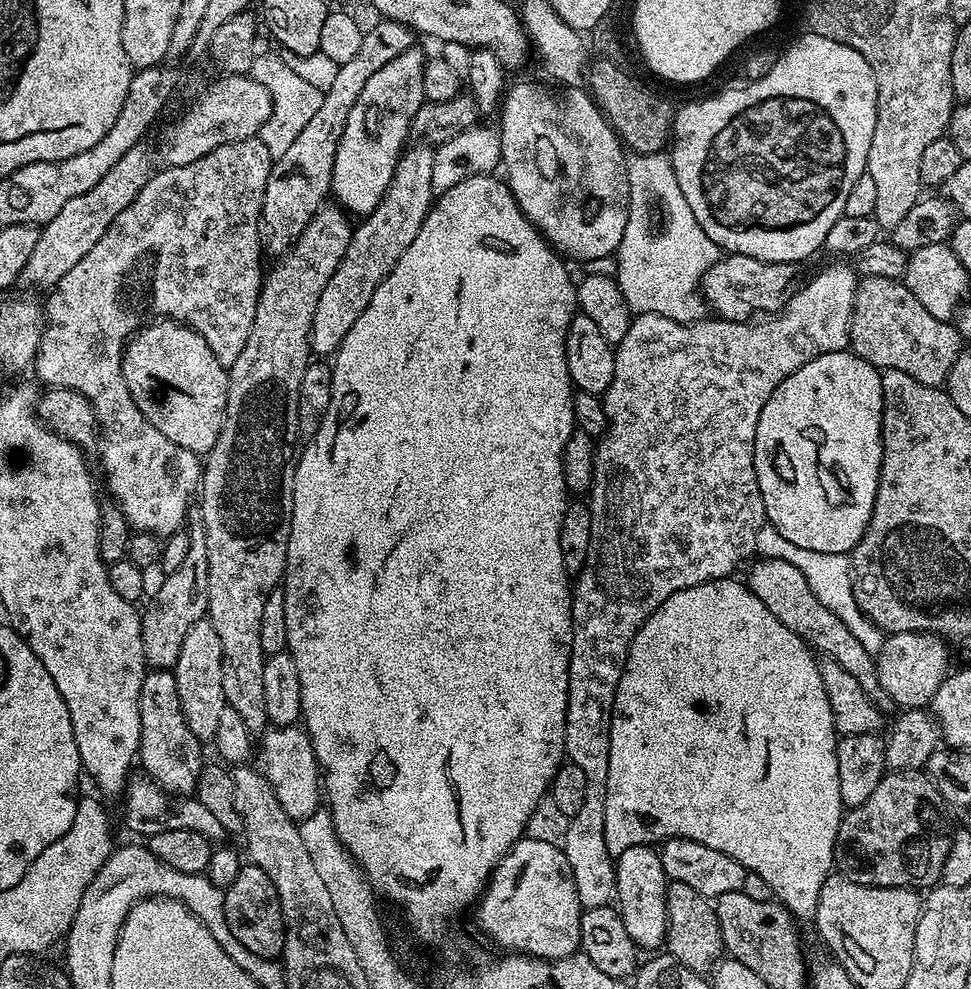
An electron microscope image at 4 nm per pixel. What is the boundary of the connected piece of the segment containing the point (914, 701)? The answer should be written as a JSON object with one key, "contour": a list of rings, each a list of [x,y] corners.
{"contour":[[[893,632],[885,635],[882,650],[874,656],[878,682],[882,690],[892,696],[893,705],[904,710],[927,709],[938,686],[942,686],[944,677],[949,675],[948,656],[950,649],[944,637],[935,632]]]}

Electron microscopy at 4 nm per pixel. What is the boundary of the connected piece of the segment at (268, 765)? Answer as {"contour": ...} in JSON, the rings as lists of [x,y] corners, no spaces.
{"contour":[[[293,726],[291,728],[269,727],[258,740],[258,760],[262,765],[262,771],[266,782],[270,782],[270,790],[274,790],[274,798],[282,805],[282,810],[294,821],[301,821],[304,817],[314,814],[322,804],[322,773],[320,763],[316,761],[314,746],[310,742],[308,733],[303,727]]]}

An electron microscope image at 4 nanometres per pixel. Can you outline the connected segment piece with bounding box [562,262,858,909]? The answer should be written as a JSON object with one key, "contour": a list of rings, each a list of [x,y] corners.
{"contour":[[[832,262],[829,268],[824,268],[808,285],[805,283],[779,312],[767,318],[757,319],[755,322],[747,320],[722,320],[719,318],[705,318],[683,324],[677,320],[666,318],[662,314],[641,312],[633,315],[630,330],[626,330],[626,338],[615,345],[614,351],[614,378],[602,397],[607,420],[607,428],[599,437],[594,454],[594,474],[590,497],[587,501],[590,510],[590,550],[586,554],[586,562],[582,570],[575,573],[574,587],[572,588],[572,649],[570,650],[570,666],[568,667],[568,709],[566,710],[566,730],[564,731],[564,750],[567,759],[586,774],[586,802],[582,802],[582,810],[574,814],[566,826],[566,838],[563,850],[566,862],[570,862],[570,870],[574,878],[574,886],[578,890],[578,902],[581,909],[593,908],[609,903],[616,895],[616,861],[606,850],[606,778],[610,770],[610,722],[612,721],[612,707],[614,694],[620,681],[620,672],[626,666],[628,651],[632,645],[634,634],[674,594],[683,588],[705,584],[711,580],[723,580],[731,577],[732,572],[748,555],[756,552],[756,539],[758,530],[766,522],[764,503],[758,486],[758,478],[754,470],[754,434],[758,430],[758,414],[762,414],[762,406],[766,406],[766,398],[778,390],[778,386],[794,370],[806,366],[814,358],[831,352],[842,352],[849,347],[848,335],[850,322],[854,310],[854,298],[858,273],[851,263]]]}

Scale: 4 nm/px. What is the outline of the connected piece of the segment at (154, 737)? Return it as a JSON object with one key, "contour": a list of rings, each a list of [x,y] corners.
{"contour":[[[148,670],[144,673],[142,694],[138,698],[138,714],[142,714],[140,731],[139,767],[158,787],[173,794],[195,793],[198,774],[202,767],[202,741],[186,726],[182,702],[178,702],[176,673],[172,670]]]}

